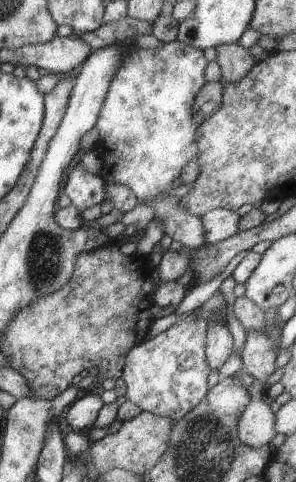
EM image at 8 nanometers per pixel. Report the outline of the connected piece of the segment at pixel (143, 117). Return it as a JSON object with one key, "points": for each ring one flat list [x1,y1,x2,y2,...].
{"points":[[177,40,157,49,134,46,115,72,95,124,99,140,94,149,104,159,105,182,130,188,142,204,154,208,154,219,164,225,165,234,188,250,198,250,206,244,201,218,182,209,174,196,156,196,175,188,171,183,197,157,195,136,200,123,192,120,191,106,207,82,204,71,208,63,203,50]]}

